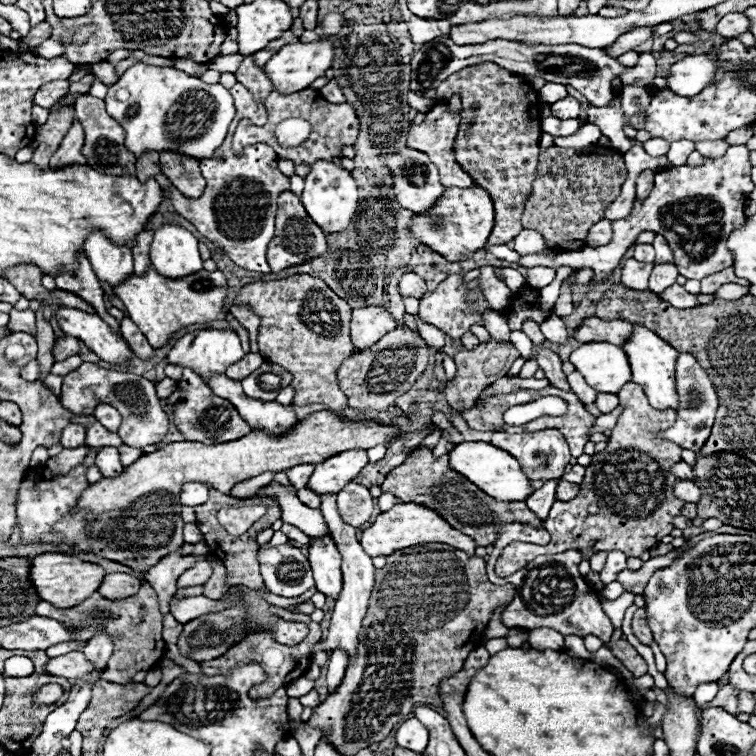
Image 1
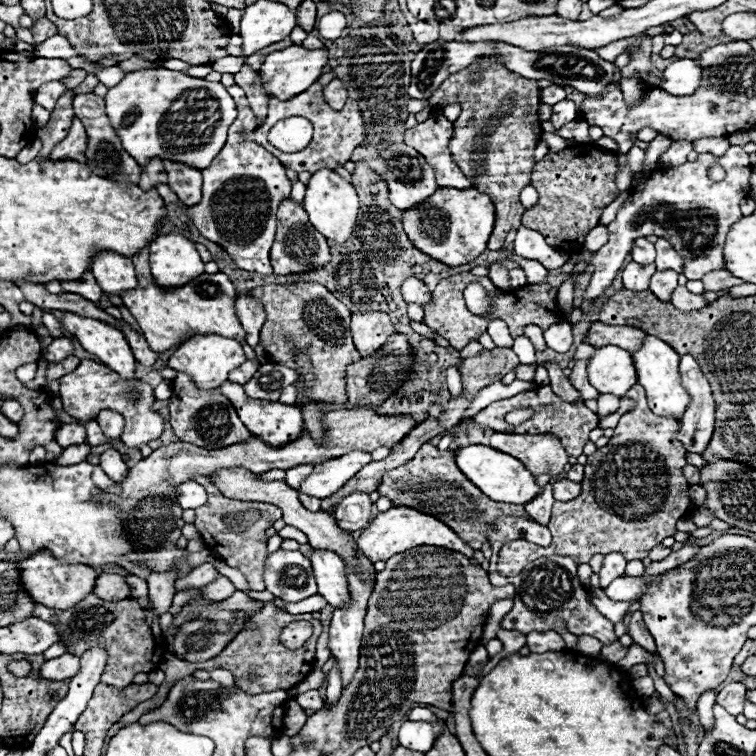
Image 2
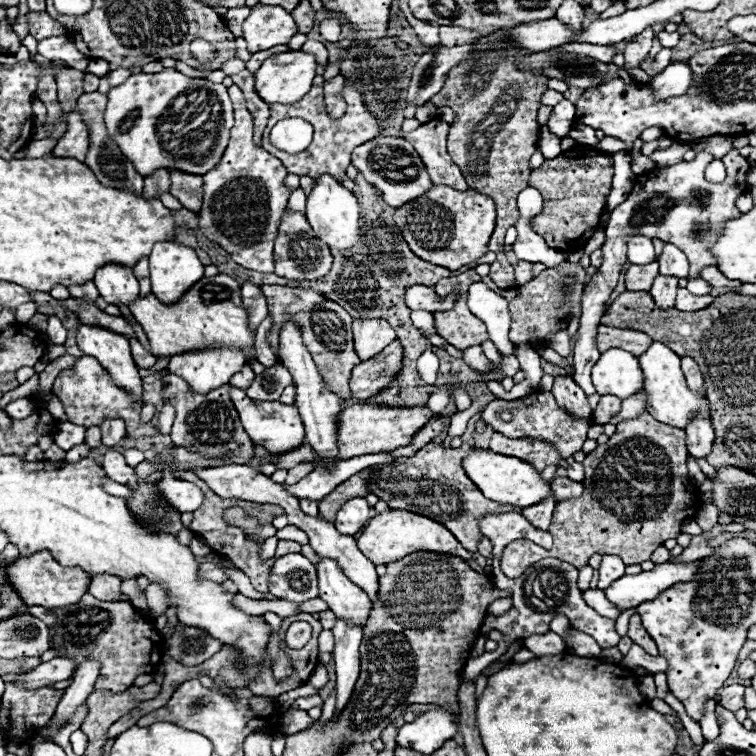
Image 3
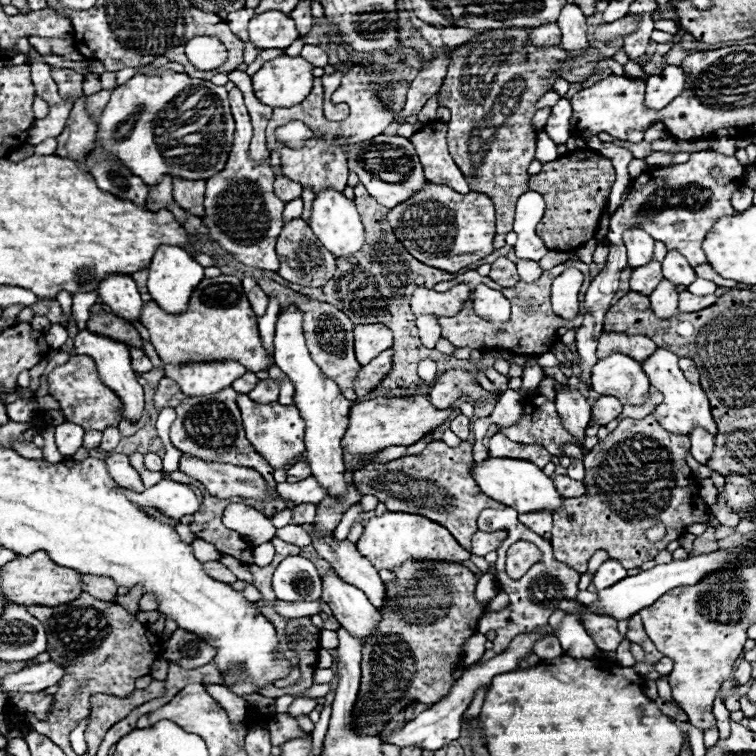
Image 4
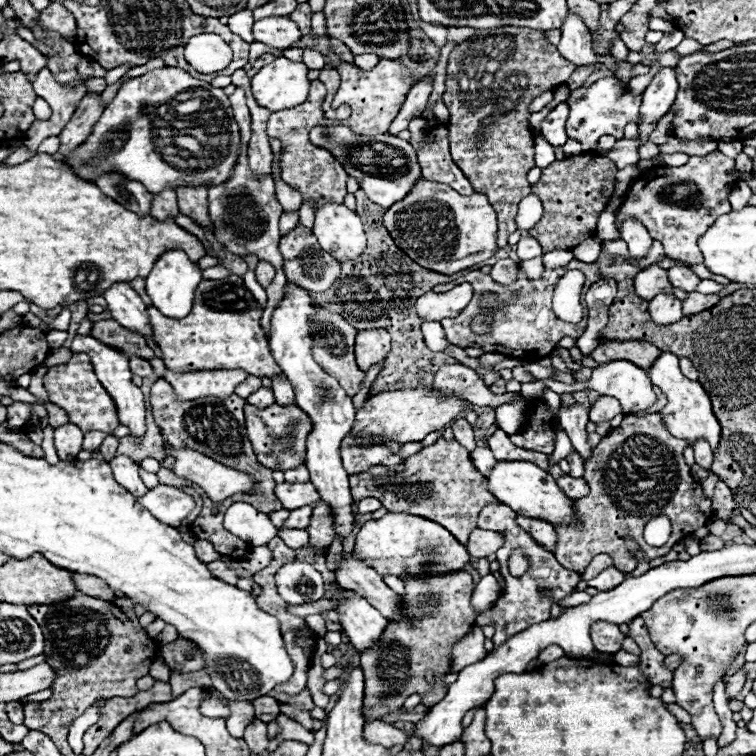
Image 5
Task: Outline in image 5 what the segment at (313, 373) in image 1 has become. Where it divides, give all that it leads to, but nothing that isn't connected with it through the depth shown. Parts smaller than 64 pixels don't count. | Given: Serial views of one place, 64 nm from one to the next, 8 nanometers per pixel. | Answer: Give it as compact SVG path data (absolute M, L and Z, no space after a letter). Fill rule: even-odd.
M260 262L256 266L256 280L258 280L258 284L262 288L268 288L272 284L272 278L274 278L274 268L270 264L266 264L266 262ZM318 306L316 308L316 314L312 316L312 322L310 322L310 330L312 330L312 346L314 346L314 352L312 356L316 358L316 362L320 362L320 366L332 374L340 386L344 386L346 394L352 398L356 396L356 392L360 390L360 382L364 380L364 372L358 368L356 360L354 360L354 338L356 338L356 328L350 326L348 320L344 320L340 314L324 308L324 306Z

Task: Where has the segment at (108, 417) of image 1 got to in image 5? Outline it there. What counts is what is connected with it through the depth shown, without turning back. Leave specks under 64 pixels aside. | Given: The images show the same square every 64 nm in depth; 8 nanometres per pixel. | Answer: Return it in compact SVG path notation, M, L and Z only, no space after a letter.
M108 434L108 436L104 438L104 442L102 442L102 446L100 446L98 450L102 452L104 460L110 462L110 460L116 456L116 448L118 448L118 438L116 438L114 434Z

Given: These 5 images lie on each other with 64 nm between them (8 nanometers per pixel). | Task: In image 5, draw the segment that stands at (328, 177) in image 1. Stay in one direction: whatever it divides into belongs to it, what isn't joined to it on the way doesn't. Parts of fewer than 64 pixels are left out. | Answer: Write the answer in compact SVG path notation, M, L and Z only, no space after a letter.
M326 202L316 210L314 228L320 246L328 250L338 262L354 260L366 248L366 234L360 216L344 204Z

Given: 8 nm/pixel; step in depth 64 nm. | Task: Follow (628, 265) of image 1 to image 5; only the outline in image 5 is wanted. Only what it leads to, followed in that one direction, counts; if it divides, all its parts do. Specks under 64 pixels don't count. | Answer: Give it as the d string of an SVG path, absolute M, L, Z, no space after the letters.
M652 264L648 268L642 268L636 276L634 276L634 292L640 294L640 298L644 300L652 300L658 292L662 290L674 290L670 286L670 280L668 280L668 274L664 268L660 268L658 264Z

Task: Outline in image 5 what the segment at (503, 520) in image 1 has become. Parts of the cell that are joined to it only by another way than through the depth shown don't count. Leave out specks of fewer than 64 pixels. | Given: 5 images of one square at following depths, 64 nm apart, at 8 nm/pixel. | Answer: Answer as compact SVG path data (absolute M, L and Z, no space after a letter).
M438 438L436 444L426 446L404 460L402 472L390 472L386 466L372 466L366 472L352 474L350 490L356 502L362 498L378 498L388 512L408 512L434 520L448 528L462 544L468 544L468 536L476 528L480 510L496 502L496 498L486 490L484 476L474 468L470 452L456 440L446 442L444 438Z

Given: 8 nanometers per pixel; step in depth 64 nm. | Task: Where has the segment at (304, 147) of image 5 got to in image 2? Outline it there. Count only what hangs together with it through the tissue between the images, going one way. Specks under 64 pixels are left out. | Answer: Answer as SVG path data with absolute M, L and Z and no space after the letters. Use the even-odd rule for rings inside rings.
M314 84L310 86L304 94L298 94L296 98L290 98L290 100L278 100L278 98L270 98L268 102L268 116L266 116L266 122L262 126L258 126L256 130L252 132L244 132L244 140L252 140L252 142L258 142L262 144L266 150L270 150L276 158L280 158L280 162L296 172L302 172L302 170L308 170L308 172L316 172L324 166L328 168L336 168L338 164L346 164L350 160L350 154L356 146L360 146L364 142L364 134L366 134L366 126L364 126L364 120L360 116L360 110L358 110L358 104L356 100L348 98L348 102L344 104L342 110L332 110L326 100L322 98L322 90L320 90L320 84ZM288 116L306 116L308 120L314 120L314 138L312 142L308 144L308 148L300 150L300 152L292 152L292 154L286 154L286 152L280 152L278 148L270 146L268 142L268 130L278 122L278 120L284 120Z

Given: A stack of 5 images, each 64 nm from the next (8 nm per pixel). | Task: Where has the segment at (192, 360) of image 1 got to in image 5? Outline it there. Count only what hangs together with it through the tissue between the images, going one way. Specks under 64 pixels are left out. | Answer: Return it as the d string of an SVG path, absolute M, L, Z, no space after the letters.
M166 370L164 378L174 386L180 400L196 400L204 396L226 398L234 388L244 382L248 374L244 370L194 370L172 372Z

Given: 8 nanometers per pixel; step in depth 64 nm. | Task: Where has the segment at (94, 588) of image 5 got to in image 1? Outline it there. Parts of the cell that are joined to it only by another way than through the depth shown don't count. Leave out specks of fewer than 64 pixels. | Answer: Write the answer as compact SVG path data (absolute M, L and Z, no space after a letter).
M124 572L106 574L102 586L98 588L98 592L110 600L122 600L122 598L134 596L134 594L138 594L138 590L140 590L140 580L132 574L124 574Z

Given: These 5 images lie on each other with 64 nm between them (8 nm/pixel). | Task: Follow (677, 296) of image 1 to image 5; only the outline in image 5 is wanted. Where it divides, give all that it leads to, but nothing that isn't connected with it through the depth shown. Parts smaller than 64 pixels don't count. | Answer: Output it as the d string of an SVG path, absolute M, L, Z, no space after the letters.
M690 292L686 296L686 300L682 302L682 312L684 314L698 314L698 312L704 312L704 310L716 306L718 300L720 300L718 294L698 294L698 292Z

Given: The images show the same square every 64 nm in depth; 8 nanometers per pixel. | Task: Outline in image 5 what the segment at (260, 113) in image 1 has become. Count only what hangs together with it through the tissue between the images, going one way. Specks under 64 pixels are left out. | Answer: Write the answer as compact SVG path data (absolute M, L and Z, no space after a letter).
M236 88L236 92L230 96L234 118L240 126L240 154L238 162L232 168L232 174L226 182L210 186L208 190L208 214L214 226L214 236L218 242L224 244L228 252L238 254L244 258L244 254L256 254L258 260L264 260L272 264L274 268L282 266L282 256L278 250L280 240L280 228L278 220L282 214L282 206L274 196L274 180L272 176L258 176L250 170L246 150L248 150L248 136L250 136L250 112L246 106L246 96L242 88Z

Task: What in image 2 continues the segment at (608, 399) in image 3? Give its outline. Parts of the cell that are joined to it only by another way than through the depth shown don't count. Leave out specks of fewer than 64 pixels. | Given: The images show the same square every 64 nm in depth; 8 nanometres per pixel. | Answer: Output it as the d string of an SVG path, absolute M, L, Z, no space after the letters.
M600 394L600 398L598 398L598 416L604 418L604 416L616 412L616 410L618 410L618 402L620 402L618 396L612 396L612 394Z

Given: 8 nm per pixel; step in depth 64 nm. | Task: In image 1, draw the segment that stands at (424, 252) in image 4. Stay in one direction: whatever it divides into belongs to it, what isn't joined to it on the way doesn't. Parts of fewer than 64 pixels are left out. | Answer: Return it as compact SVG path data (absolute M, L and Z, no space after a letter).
M480 186L448 188L428 214L424 216L418 214L410 222L412 236L418 238L422 244L430 246L434 252L442 254L450 262L466 260L476 250L484 248L492 226L494 226L494 204L490 200L490 194Z

